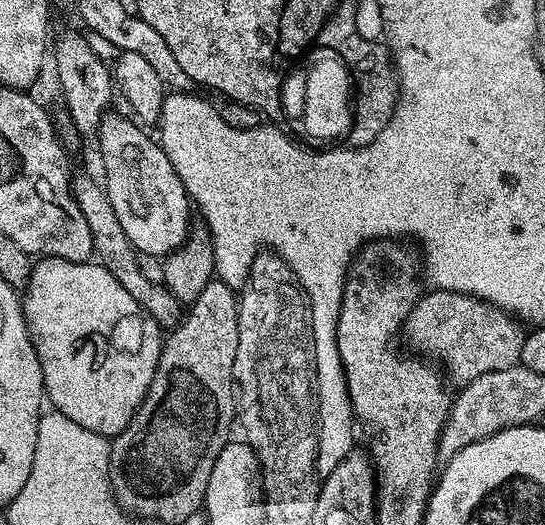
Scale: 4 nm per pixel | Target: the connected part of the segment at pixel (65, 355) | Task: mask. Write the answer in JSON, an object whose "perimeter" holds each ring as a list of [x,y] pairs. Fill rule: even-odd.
{"perimeter":[[[41,256],[32,263],[29,278],[23,287],[23,293],[20,295],[21,314],[25,320],[25,331],[33,333],[29,335],[32,341],[37,338],[37,344],[34,346],[37,353],[39,364],[42,365],[43,384],[45,385],[45,398],[51,403],[52,409],[57,410],[63,416],[67,416],[67,420],[75,420],[75,424],[79,424],[83,428],[87,428],[96,434],[102,434],[107,439],[114,439],[119,432],[123,432],[123,428],[127,426],[131,420],[131,416],[139,408],[139,404],[145,399],[145,393],[148,386],[145,382],[151,384],[151,380],[155,376],[156,364],[153,358],[159,360],[161,348],[163,345],[163,330],[157,325],[154,318],[149,317],[141,305],[135,300],[135,296],[131,296],[131,292],[127,292],[127,288],[123,288],[123,284],[119,284],[119,280],[115,280],[115,276],[111,276],[111,272],[107,272],[107,268],[98,266],[96,261],[72,262],[71,260],[63,260],[62,258],[48,258]],[[65,314],[77,314],[77,326],[73,326],[73,322],[69,322],[69,318],[65,318]]]}

